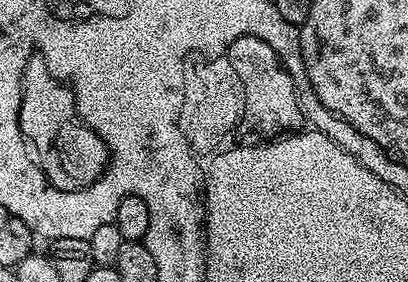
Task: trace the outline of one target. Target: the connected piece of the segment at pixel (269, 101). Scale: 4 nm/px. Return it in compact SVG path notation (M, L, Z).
M242 37L226 47L222 55L236 69L246 87L248 111L246 115L240 115L242 123L236 131L237 143L243 142L251 129L261 129L266 135L265 138L272 139L277 135L288 135L305 128L304 110L296 100L296 88L281 65L280 56L276 54L274 47L270 47L261 37Z

